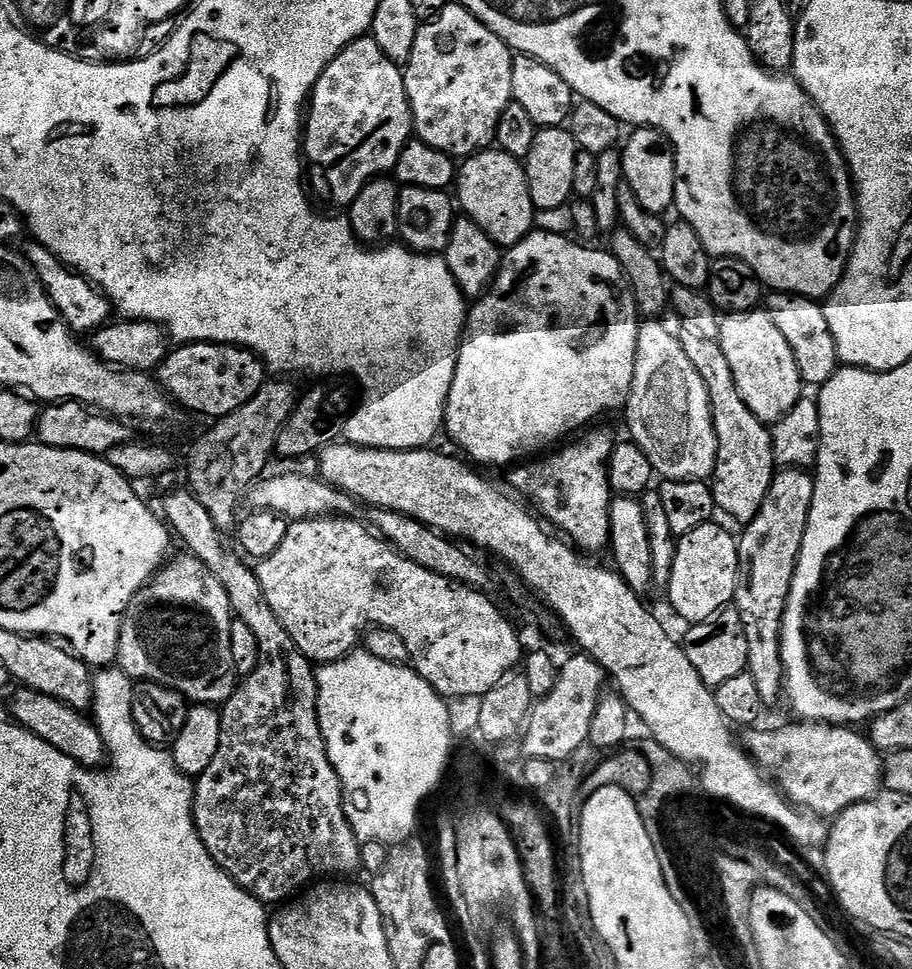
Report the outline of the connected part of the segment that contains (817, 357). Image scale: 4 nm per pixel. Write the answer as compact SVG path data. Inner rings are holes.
M772 290L766 296L766 311L774 326L778 326L782 338L786 338L790 345L790 354L794 354L794 362L798 362L801 381L805 385L823 386L836 373L840 364L838 346L834 342L834 334L830 334L823 303L811 296L796 296L792 292Z

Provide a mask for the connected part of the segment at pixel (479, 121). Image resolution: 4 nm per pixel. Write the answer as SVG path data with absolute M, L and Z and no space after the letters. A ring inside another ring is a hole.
M459 2L445 3L438 15L421 23L414 38L414 50L402 68L412 111L412 126L418 139L453 158L467 158L491 149L496 142L498 118L502 118L502 110L513 103L513 55L512 49L502 42L502 38L498 38L498 34L489 30L474 14L467 12Z

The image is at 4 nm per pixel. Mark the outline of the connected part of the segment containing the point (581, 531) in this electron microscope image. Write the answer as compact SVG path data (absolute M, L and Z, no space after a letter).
M587 432L576 438L581 440L573 439L568 442L573 444L565 443L556 450L561 452L553 451L548 454L553 456L545 455L513 467L509 471L513 472L509 474L508 480L517 488L515 491L553 529L561 528L556 530L563 533L581 553L592 554L588 552L600 552L603 548L605 551L610 544L610 506L614 491L608 478L608 463L612 456L614 439L608 432Z

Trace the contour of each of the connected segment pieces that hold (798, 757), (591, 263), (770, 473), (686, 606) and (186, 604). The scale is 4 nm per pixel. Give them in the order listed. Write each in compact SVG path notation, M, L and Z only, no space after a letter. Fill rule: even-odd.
M792 722L785 728L748 730L742 744L761 772L796 805L821 818L835 818L850 806L871 800L882 788L882 756L855 727Z
M533 230L529 232L526 238L522 238L514 247L503 253L500 266L490 287L473 303L476 304L473 308L471 305L467 309L464 335L460 342L460 350L456 353L454 382L450 386L448 405L444 407L444 428L446 429L446 436L448 432L449 438L465 452L463 455L469 461L477 460L477 462L472 461L477 465L515 465L525 458L535 457L537 454L559 445L561 441L573 434L579 433L581 429L588 426L583 426L583 424L588 424L591 420L606 415L607 412L616 412L619 408L621 411L627 405L628 396L632 393L632 383L634 382L638 330L641 321L638 319L638 309L631 295L626 291L626 281L623 275L618 274L618 265L611 251L599 252L598 249L592 247L596 246L585 246L567 235Z
M685 331L680 336L682 350L686 350L686 358L698 370L702 382L706 386L706 394L710 398L710 410L714 422L714 434L718 442L718 454L716 455L716 468L710 477L712 493L716 499L716 507L721 513L725 512L732 520L737 520L740 526L750 523L762 510L762 502L766 502L766 490L770 490L770 482L778 471L778 465L772 449L772 433L769 425L763 424L757 416L742 402L742 394L738 394L738 386L734 382L734 373L730 370L730 362L726 354L722 354L722 346L719 340L710 338L698 338L693 332Z
M709 522L677 539L674 570L670 574L666 595L673 610L682 619L688 620L689 625L697 624L735 601L739 573L740 550L737 537L719 528L716 522Z
M187 554L181 556L173 555L171 559L165 563L164 567L148 581L148 585L140 591L139 594L130 602L130 606L124 612L124 621L120 627L120 637L118 638L118 650L116 651L115 663L120 671L127 674L128 679L133 682L143 682L149 680L155 684L166 686L170 690L174 690L178 694L182 694L184 699L192 704L211 704L213 706L222 706L236 692L238 677L234 670L234 657L230 651L230 626L234 619L232 603L226 594L226 590L222 586L222 582L218 582L218 578L214 574L210 574L210 570L202 562L198 562L198 558Z

